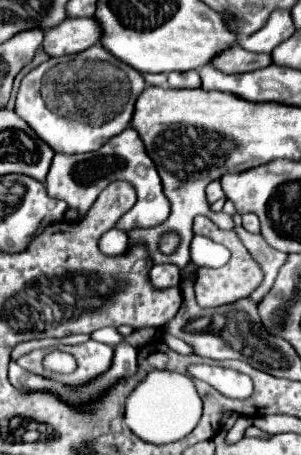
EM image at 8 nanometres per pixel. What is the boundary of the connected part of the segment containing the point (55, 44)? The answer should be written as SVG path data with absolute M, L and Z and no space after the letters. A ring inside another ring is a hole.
M93 17L65 19L61 25L53 27L51 31L45 31L43 49L51 57L73 55L91 45L97 45L101 33L103 31L99 31L99 23L95 23Z

